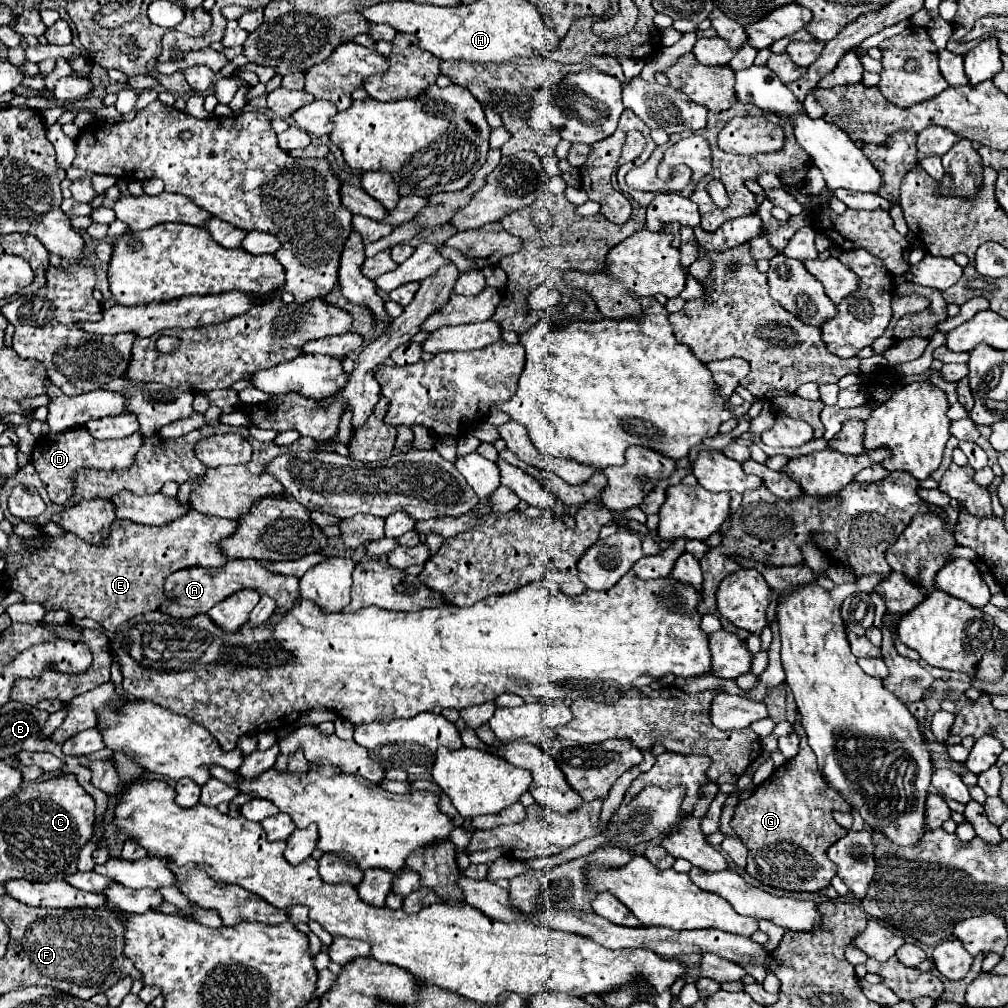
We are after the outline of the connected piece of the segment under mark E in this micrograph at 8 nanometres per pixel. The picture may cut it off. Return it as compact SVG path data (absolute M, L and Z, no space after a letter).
M189 511L185 517L161 525L139 525L139 523L127 523L115 519L111 525L109 539L103 547L95 547L85 543L83 539L67 533L65 537L49 537L49 535L37 535L33 539L21 539L17 535L9 537L9 551L7 551L7 589L19 591L27 603L39 601L49 611L53 609L67 609L77 619L95 619L99 621L107 631L115 633L123 621L133 619L135 615L155 611L161 607L161 603L167 601L167 595L163 591L165 579L185 567L223 567L227 563L227 555L223 555L221 541L227 539L237 531L237 521L203 515L199 511Z

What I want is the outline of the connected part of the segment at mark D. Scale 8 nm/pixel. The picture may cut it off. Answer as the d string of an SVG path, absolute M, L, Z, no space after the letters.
M73 427L67 431L61 431L59 435L45 435L37 441L31 459L33 465L45 483L45 489L49 493L49 499L55 505L65 507L73 499L73 487L75 487L75 475L79 475L81 469L101 469L101 471L113 471L113 469L127 469L131 463L135 463L135 455L139 447L143 445L143 435L137 431L125 439L115 441L99 441L91 437L83 427Z

